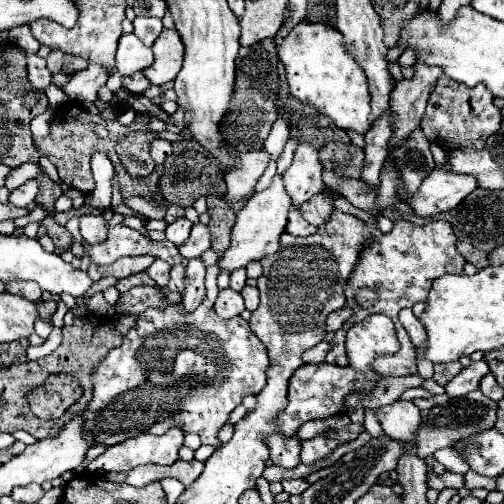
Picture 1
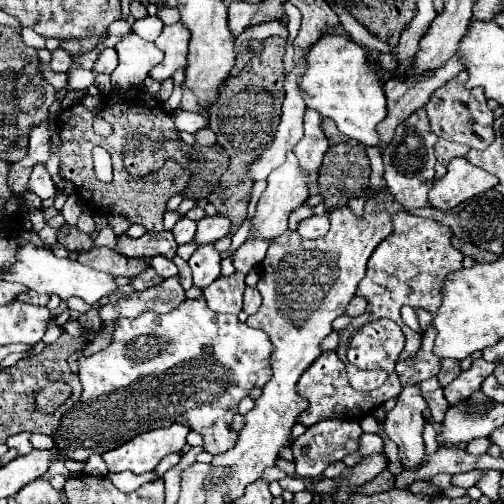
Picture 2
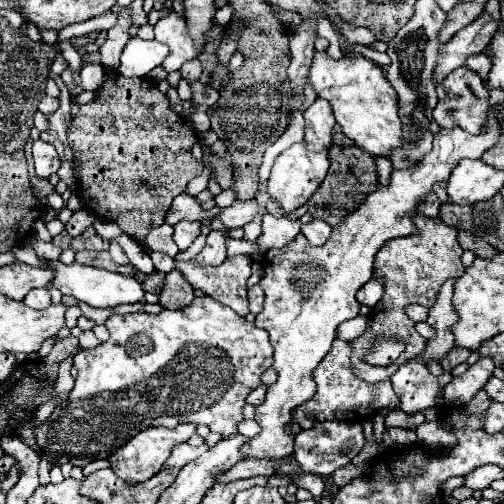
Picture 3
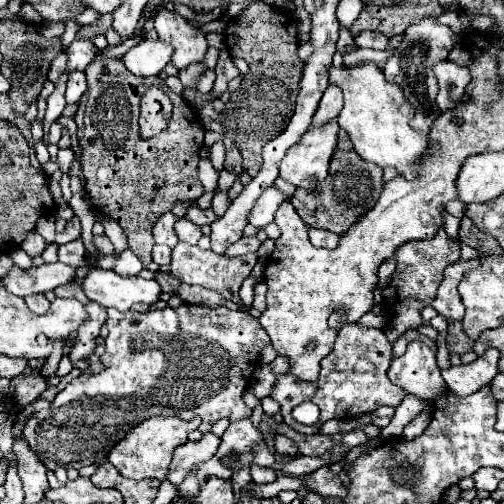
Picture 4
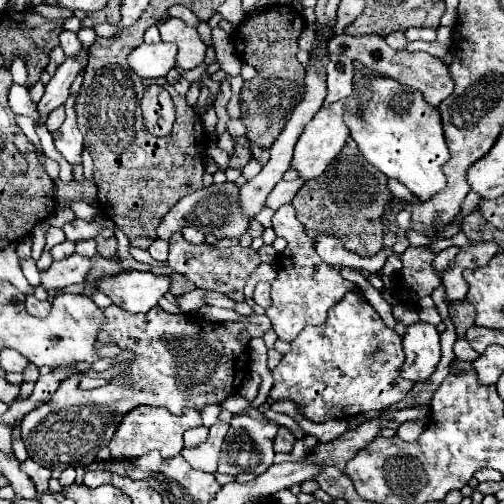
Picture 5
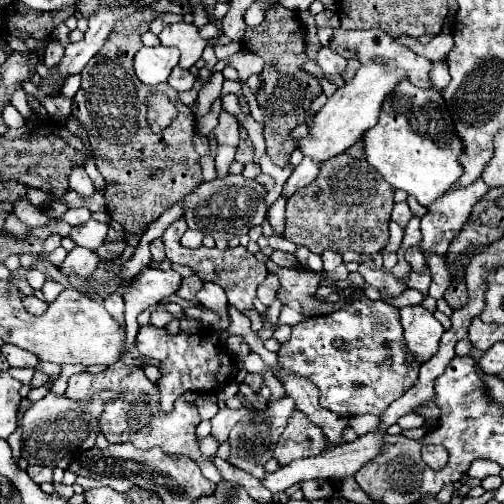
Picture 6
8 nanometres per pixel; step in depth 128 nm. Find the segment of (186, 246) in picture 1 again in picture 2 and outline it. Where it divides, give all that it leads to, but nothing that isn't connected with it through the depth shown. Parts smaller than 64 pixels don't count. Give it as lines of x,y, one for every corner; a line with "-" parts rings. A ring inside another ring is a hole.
212,216
212,218
202,218
196,222
198,224
198,230
196,230
196,236
194,236
194,242
198,246
204,246
204,244
212,244
216,242
218,238
226,236
228,230
230,230
230,220
224,218
224,216

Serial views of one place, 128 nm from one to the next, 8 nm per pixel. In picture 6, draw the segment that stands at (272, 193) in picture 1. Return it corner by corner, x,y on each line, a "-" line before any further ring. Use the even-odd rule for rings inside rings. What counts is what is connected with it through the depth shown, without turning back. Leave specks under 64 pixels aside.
378,62
362,64
360,70
356,72
356,76
344,88
336,90
328,98
324,108
320,108
316,112
312,124
308,126
310,134
306,138
298,140
298,150
318,164
322,164
324,160
328,160
336,154
342,154
346,148
356,144
368,128
372,128
376,124
384,98
394,90
394,86
400,80
404,80
402,70
386,70

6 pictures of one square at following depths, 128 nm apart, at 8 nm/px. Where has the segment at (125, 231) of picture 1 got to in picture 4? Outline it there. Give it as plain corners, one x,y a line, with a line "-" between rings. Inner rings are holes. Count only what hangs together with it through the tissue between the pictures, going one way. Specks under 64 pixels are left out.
166,212
158,218
158,222
154,224
152,228
152,236
154,236
154,242
156,244
166,244
170,248
176,246
176,234
174,234
174,222
176,222
176,216
172,212

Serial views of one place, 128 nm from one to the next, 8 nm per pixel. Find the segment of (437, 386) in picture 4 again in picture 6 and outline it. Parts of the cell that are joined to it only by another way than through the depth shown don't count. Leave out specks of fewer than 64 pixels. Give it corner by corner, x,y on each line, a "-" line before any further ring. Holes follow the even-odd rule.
422,306
400,308
400,320
404,326
404,340
412,356
416,356
418,364
428,362
436,354
440,336
444,334
442,324

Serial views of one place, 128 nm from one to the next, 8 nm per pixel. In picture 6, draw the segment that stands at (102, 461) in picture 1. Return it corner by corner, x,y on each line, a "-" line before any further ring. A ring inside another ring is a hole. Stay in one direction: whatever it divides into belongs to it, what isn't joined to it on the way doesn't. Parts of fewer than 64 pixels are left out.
118,360
116,364
108,366
100,374
88,374
88,372
74,374
68,380
66,394
70,398
74,398
74,394
88,396
88,394
96,394
100,390
112,390
112,392
120,394
118,400
106,404
106,410
100,416
102,432
110,444
130,442
136,448
144,448
144,450
162,448
162,452
166,452
166,454
193,454
189,456
211,461
201,454
198,445
197,452
195,444
193,446
194,451
190,452
192,442
194,442
194,430
200,424
200,416
198,416
196,406
192,402
186,402
184,398
180,398
180,400
176,400
176,406
172,412
168,412
168,414
160,412
160,408
158,408
159,390
136,366
128,366
128,364

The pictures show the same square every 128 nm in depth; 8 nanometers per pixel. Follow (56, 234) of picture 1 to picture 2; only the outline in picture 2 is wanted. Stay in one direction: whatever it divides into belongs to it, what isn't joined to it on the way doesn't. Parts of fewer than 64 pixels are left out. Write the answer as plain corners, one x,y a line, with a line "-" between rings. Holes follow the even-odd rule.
62,226
62,232
58,232
58,242
70,252
86,252
92,248
92,238
74,226

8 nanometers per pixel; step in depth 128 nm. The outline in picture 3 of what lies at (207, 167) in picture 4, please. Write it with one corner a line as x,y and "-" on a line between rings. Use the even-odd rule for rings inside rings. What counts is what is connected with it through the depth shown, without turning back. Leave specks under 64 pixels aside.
180,194
174,198
168,214
166,214
166,224
174,226
180,220
210,220
218,215
222,209
215,206
214,208
206,211
200,208
200,204
196,202
196,198
188,196
188,194

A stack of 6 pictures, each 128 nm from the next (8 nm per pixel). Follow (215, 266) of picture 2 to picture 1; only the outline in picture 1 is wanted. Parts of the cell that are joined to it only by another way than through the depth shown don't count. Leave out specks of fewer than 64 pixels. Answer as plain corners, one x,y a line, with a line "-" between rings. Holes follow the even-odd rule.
200,258
188,260
188,266
186,266
186,288
184,288
182,300
180,300
180,306
182,306
184,314
194,312
198,308
198,304
202,302
202,298
206,294
204,274
206,274
206,266
202,264

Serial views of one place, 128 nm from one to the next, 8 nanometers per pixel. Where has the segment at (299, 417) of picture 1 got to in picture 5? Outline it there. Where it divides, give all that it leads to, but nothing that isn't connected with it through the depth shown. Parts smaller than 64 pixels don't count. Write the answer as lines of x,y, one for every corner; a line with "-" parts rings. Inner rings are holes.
348,292
336,306
330,308
328,320
322,326
306,326
300,336
292,342
292,350
282,358
282,362
272,370
274,386
270,390
272,400
292,400
300,414
310,422
322,424
328,420
348,420
352,416
370,412
370,410
386,410
398,404
414,384
410,380
400,378
400,366
404,362
402,338
396,330
390,330
380,314
368,304
360,302
358,292

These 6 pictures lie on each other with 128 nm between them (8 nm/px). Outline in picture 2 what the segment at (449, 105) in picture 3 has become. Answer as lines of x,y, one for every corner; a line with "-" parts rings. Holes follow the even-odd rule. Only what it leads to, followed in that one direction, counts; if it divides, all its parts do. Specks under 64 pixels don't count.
458,72
448,84
440,86
434,92
434,96
428,100
426,114
428,114
428,120
432,124
432,132
436,132
438,138
460,142
460,144
468,144
470,148
476,148
476,150
484,150
494,140
494,132
492,132
494,114
486,106
484,90
482,88
466,90
466,86
464,86
466,80
468,80
468,74
466,72

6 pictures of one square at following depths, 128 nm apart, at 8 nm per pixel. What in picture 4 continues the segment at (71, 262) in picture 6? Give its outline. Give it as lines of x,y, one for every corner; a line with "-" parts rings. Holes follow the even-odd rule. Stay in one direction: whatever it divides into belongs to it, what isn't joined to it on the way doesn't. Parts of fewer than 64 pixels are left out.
62,262
44,264
38,268
32,266
30,270
12,266
10,272
2,278
2,284
10,294
26,298
30,294
46,294
66,282
72,282
74,276
76,276
76,268
66,266

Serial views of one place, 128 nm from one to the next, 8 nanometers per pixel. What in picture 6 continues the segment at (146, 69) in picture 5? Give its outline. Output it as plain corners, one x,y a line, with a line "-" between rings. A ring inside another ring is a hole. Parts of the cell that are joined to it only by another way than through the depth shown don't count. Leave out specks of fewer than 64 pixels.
154,46
154,48
140,48
134,56
134,70
136,76
150,86
162,84
168,80
172,68
178,64
180,52
178,48
168,46

